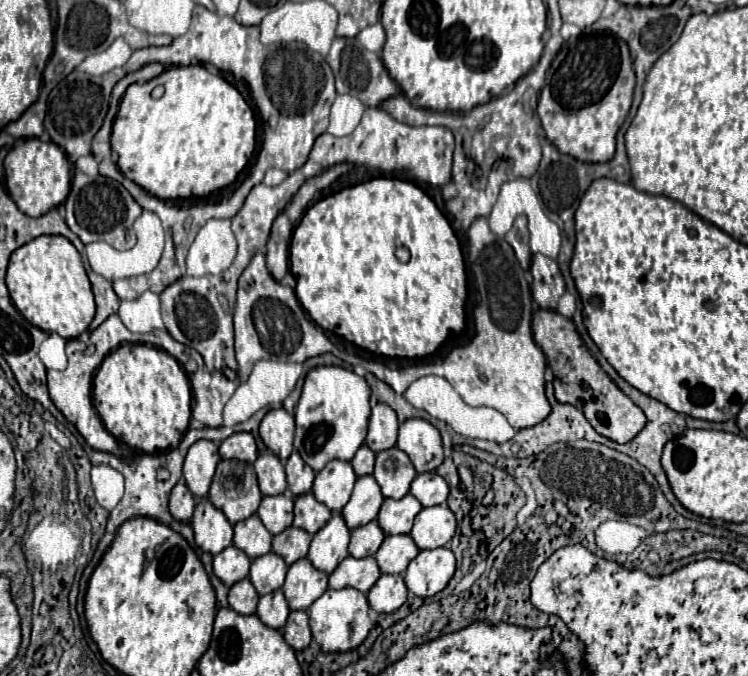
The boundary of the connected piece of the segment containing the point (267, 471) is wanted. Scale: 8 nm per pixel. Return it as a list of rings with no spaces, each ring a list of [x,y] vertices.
[[[263,453],[253,463],[255,473],[259,477],[259,487],[263,495],[279,495],[287,489],[283,463],[273,453]]]

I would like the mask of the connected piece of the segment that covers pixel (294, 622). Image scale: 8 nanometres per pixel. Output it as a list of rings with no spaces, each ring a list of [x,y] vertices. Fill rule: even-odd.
[[[291,611],[289,619],[283,627],[283,635],[285,635],[285,641],[295,651],[303,651],[311,643],[311,629],[309,629],[307,611]]]

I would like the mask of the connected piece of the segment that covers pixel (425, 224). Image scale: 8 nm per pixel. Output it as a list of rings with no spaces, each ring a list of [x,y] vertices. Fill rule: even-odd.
[[[379,177],[379,179],[359,183],[355,187],[343,189],[339,193],[333,193],[333,195],[317,201],[313,207],[309,207],[309,211],[305,211],[301,223],[297,225],[297,231],[293,231],[289,253],[291,253],[291,273],[297,277],[295,293],[297,293],[297,299],[301,301],[301,305],[305,307],[305,311],[311,315],[311,319],[319,327],[323,327],[325,331],[331,331],[339,337],[345,337],[347,341],[355,343],[361,349],[367,349],[371,353],[385,355],[385,357],[427,357],[437,351],[437,347],[451,335],[451,331],[461,333],[465,327],[465,309],[463,307],[465,307],[465,297],[467,297],[467,277],[465,277],[465,263],[463,263],[459,241],[457,241],[449,221],[445,219],[445,215],[433,203],[433,199],[409,181]],[[399,247],[409,249],[411,257],[407,263],[401,263],[395,257],[395,251]]]

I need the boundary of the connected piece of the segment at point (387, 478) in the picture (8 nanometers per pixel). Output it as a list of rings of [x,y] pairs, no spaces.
[[[391,447],[389,451],[377,453],[373,475],[385,497],[401,499],[409,493],[411,481],[415,479],[417,471],[409,457],[399,447]]]

